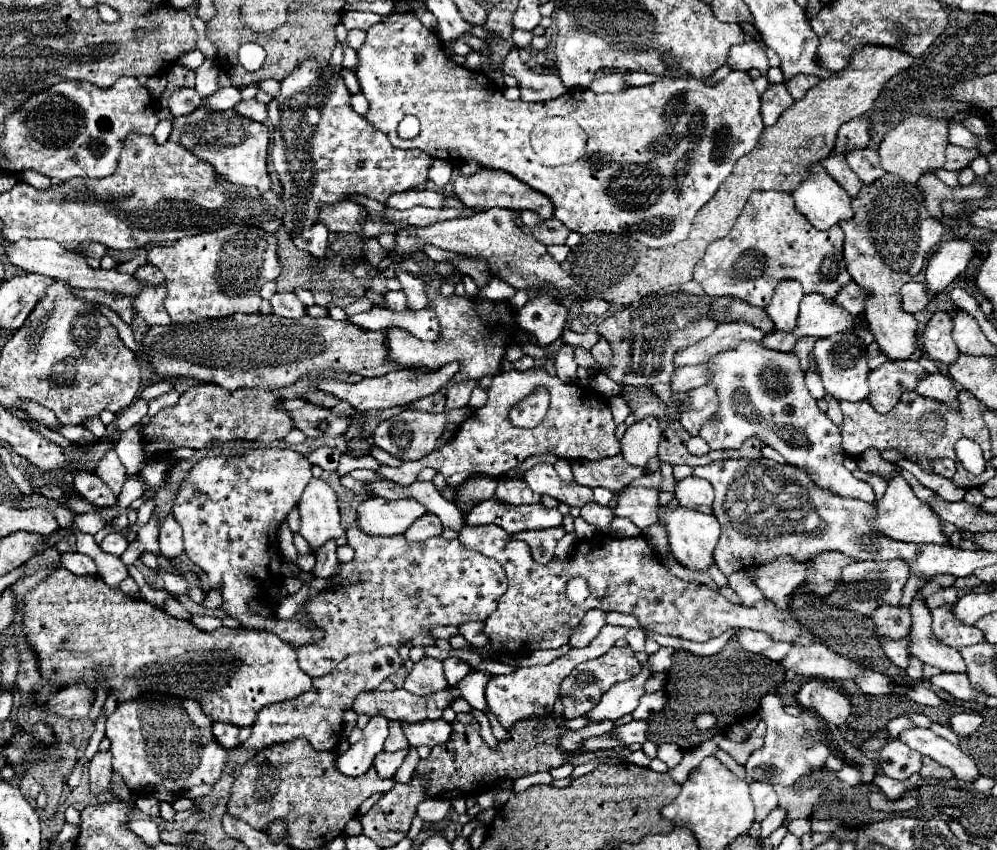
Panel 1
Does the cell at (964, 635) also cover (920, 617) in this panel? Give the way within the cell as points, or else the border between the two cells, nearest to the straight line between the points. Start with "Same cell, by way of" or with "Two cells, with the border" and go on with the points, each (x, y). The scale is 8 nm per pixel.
Two cells, with the border (930, 610), (932, 617), (931, 635), (935, 636), (940, 644), (948, 645), (950, 648), (956, 649), (958, 652), (960, 652)

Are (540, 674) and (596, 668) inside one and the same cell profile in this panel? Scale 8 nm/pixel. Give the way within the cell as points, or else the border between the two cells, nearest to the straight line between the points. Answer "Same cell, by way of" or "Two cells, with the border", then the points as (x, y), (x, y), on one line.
Two cells, with the border (562, 696), (561, 683), (577, 665), (591, 659), (597, 659), (597, 657), (602, 657), (611, 647), (615, 646)

